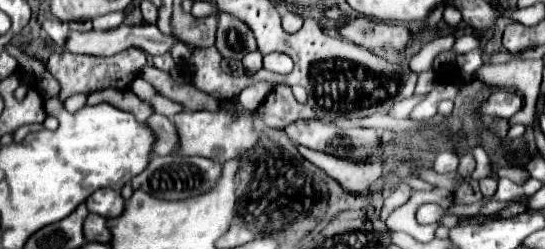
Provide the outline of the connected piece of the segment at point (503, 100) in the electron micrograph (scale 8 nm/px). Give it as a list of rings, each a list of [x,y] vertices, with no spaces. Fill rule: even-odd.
[[[493,91],[489,95],[487,101],[483,101],[477,111],[481,115],[493,115],[493,117],[503,117],[503,119],[509,119],[513,117],[519,109],[523,107],[523,99],[515,93],[515,91]]]

